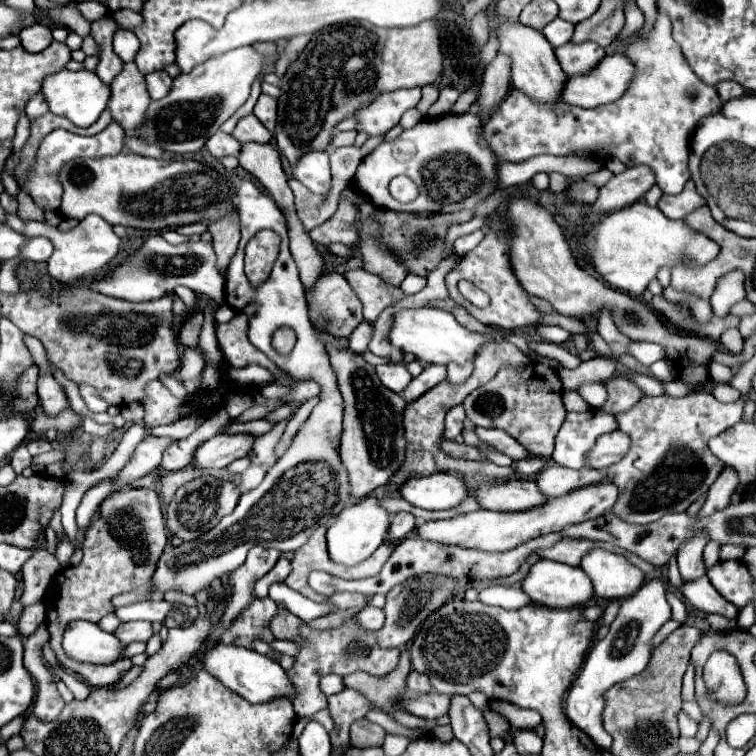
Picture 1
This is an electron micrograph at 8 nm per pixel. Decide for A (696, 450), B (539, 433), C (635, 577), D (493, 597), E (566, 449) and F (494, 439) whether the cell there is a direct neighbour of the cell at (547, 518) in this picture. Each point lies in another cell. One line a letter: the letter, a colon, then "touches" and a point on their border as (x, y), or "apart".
A: touches (618, 492)
B: apart
C: apart
D: apart
E: apart
F: apart

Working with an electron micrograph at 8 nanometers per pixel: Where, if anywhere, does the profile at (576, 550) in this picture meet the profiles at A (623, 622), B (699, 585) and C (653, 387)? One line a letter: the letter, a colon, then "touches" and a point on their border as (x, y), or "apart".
A: apart
B: apart
C: apart

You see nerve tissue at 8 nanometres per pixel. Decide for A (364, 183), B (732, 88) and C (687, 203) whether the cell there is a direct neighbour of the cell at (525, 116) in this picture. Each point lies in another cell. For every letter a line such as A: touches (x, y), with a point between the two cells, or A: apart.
A: touches (488, 145)
B: touches (718, 94)
C: touches (678, 192)

